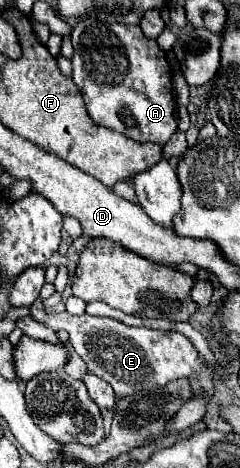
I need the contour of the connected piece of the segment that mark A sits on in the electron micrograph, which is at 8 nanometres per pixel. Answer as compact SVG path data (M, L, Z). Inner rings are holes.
M87 17L79 21L73 27L71 33L73 41L73 81L83 93L87 111L95 123L105 125L113 131L119 131L127 135L133 141L139 143L157 143L165 145L169 137L177 131L177 101L173 97L173 87L171 87L171 65L167 61L165 51L159 49L157 41L147 39L141 31L139 25L117 25L117 23L105 23L95 17Z

